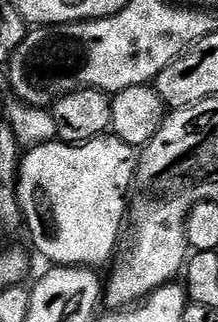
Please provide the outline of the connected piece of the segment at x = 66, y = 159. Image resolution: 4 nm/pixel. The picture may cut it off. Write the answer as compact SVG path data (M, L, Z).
M114 137L90 139L88 143L52 141L30 148L19 161L17 197L23 210L25 231L31 234L36 249L55 265L106 268L120 246L121 232L129 215L129 192L136 159L136 148Z

